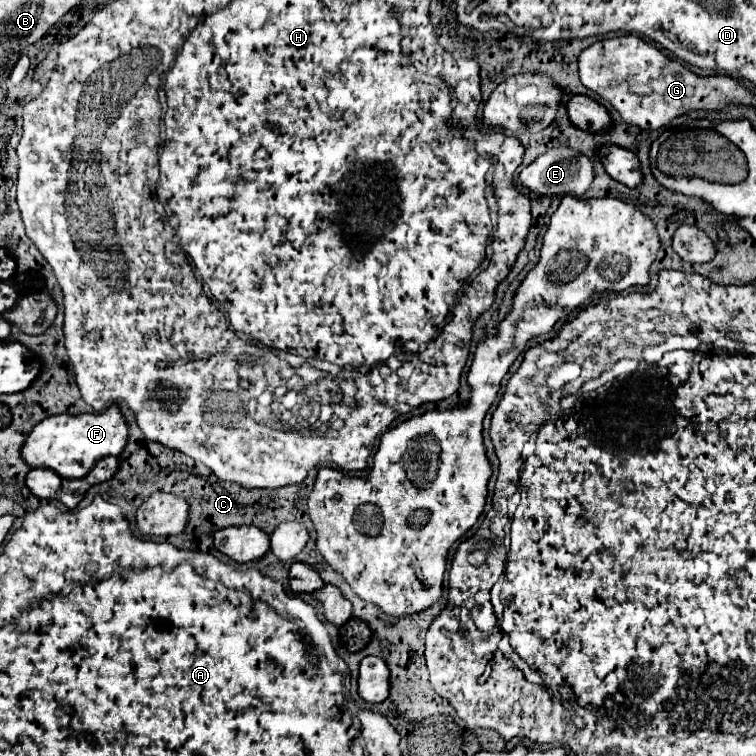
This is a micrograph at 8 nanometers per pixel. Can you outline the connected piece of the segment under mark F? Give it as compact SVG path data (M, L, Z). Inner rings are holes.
M110 406L106 412L98 414L58 414L48 416L38 422L32 432L26 436L20 456L32 468L50 468L64 478L82 478L90 472L90 468L106 456L118 456L126 444L126 420L120 414L118 406Z

